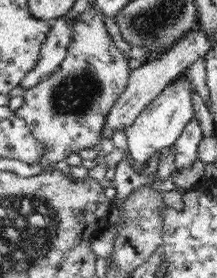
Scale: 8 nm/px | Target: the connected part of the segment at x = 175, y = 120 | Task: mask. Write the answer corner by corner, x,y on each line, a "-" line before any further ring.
180,75
177,79
169,83
156,97
151,104
148,104
133,121
131,126
125,128
125,136
128,141
128,152
136,162
136,167
144,169
144,164
149,161
153,154
160,155
161,150
173,146
177,143
185,126
193,120
195,111
191,94
195,92
195,87
187,75

